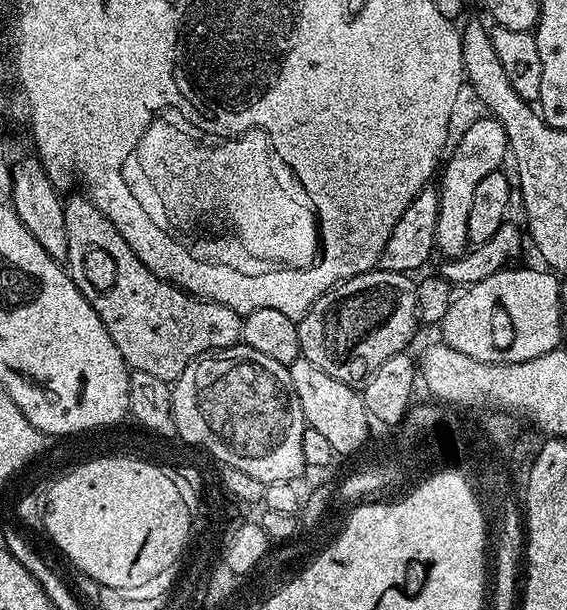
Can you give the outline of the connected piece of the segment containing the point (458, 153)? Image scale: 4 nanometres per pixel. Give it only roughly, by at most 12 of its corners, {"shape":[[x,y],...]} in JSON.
{"shape":[[492,115],[453,142],[440,169],[434,243],[443,258],[468,249],[468,211],[484,175],[507,160]]}

